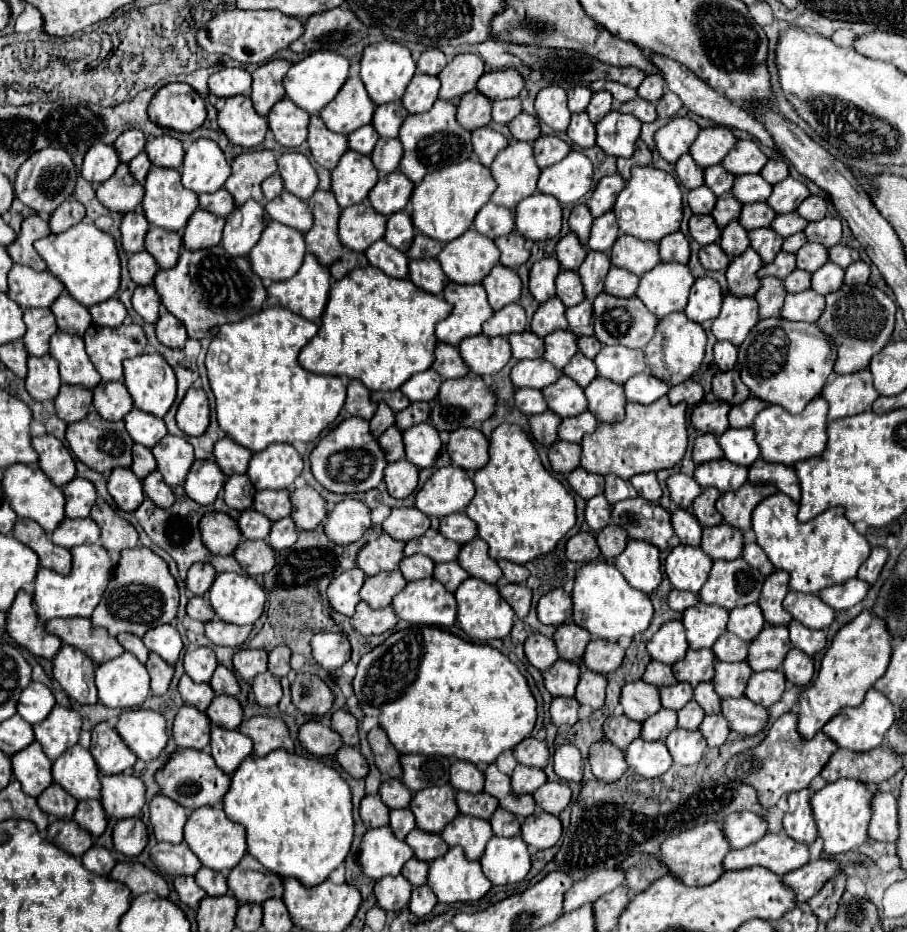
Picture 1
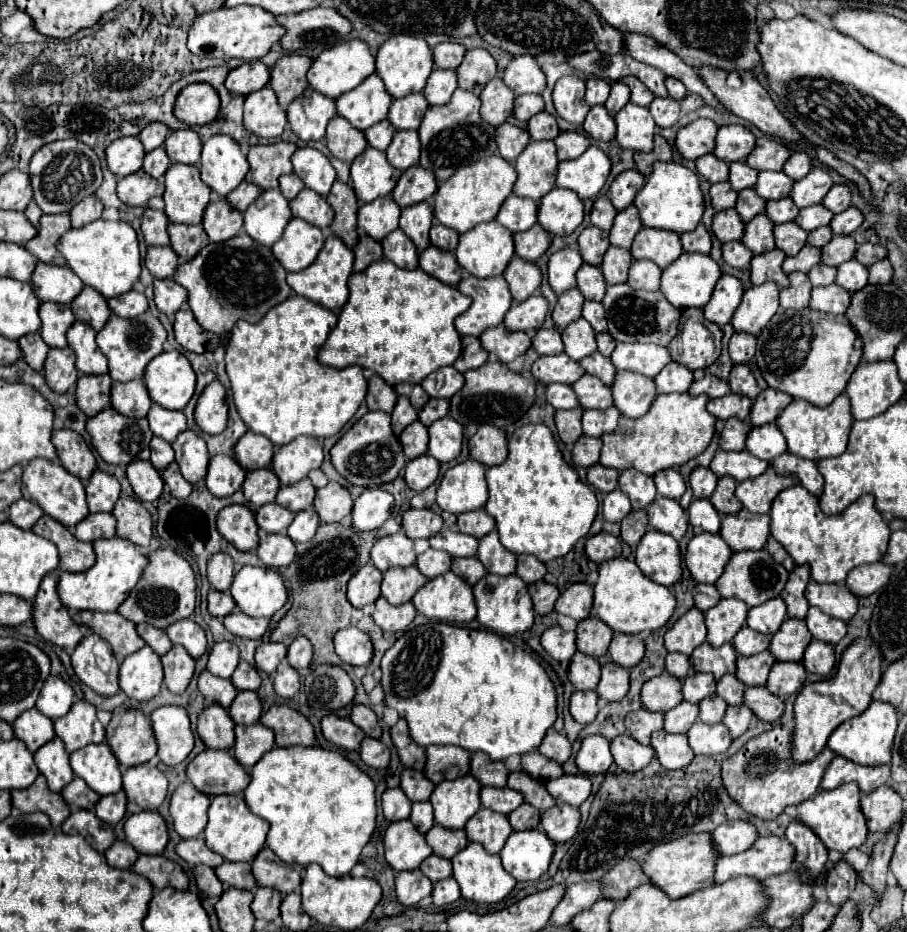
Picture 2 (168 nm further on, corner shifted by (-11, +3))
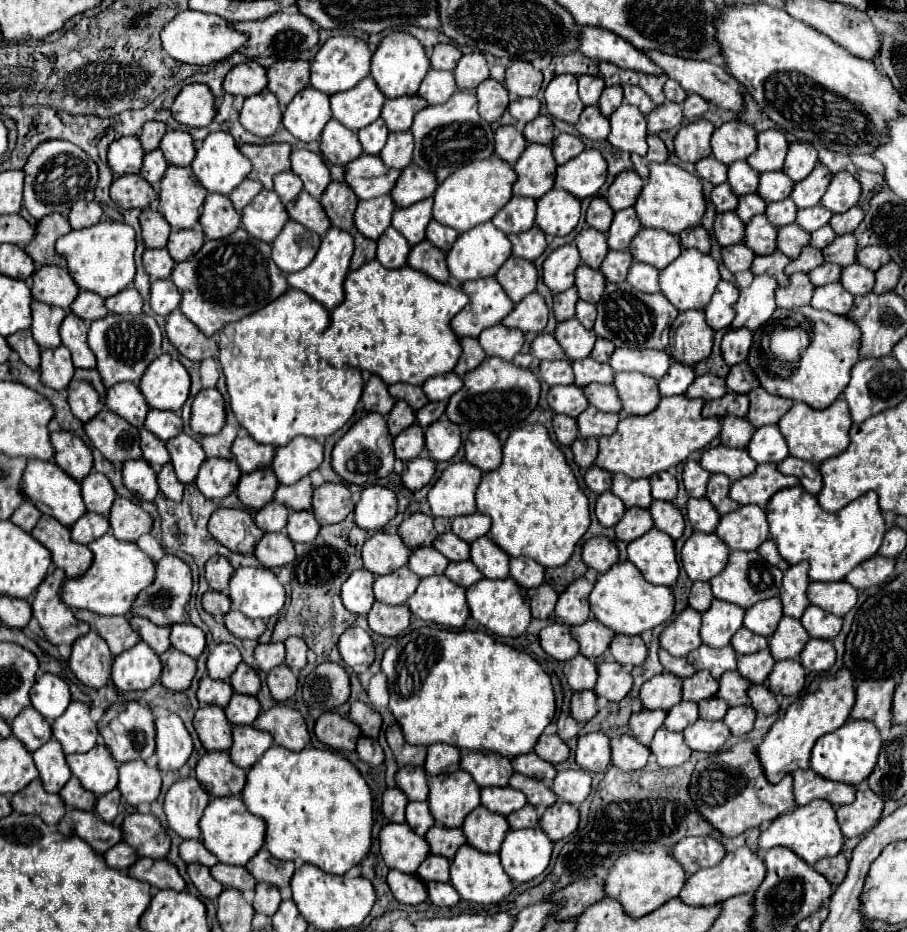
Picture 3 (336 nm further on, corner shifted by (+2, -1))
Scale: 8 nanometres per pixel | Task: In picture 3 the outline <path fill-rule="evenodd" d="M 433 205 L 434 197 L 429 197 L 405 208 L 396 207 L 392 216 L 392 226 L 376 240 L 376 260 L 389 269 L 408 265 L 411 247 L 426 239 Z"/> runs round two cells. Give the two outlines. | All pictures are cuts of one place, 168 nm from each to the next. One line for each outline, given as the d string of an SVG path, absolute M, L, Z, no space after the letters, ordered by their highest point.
M434 197L425 198L405 208L396 207L392 226L396 228L411 247L426 239L426 229L432 219Z
M389 226L376 241L376 260L384 264L386 268L395 269L408 265L411 246L405 236L401 235L396 228Z

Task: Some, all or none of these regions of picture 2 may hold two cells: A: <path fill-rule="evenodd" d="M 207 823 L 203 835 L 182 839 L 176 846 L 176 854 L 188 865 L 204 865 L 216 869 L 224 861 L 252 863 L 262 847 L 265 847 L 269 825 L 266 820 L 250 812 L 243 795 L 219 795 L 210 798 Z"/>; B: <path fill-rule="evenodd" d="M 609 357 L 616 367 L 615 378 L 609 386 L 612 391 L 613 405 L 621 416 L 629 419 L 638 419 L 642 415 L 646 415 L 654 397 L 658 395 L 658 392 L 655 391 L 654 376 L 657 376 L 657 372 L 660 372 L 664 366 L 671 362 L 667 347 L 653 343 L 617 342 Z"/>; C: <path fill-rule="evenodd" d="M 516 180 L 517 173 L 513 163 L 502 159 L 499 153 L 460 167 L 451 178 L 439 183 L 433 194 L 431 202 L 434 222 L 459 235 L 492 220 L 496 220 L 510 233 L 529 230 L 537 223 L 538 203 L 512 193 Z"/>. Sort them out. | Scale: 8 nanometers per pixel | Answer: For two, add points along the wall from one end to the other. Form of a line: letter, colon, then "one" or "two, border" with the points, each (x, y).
A: two, border (203, 836), (205, 844), (224, 860)
B: two, border (616, 371), (636, 371), (652, 379)
C: two, border (511, 193), (500, 205), (494, 216), (495, 219)

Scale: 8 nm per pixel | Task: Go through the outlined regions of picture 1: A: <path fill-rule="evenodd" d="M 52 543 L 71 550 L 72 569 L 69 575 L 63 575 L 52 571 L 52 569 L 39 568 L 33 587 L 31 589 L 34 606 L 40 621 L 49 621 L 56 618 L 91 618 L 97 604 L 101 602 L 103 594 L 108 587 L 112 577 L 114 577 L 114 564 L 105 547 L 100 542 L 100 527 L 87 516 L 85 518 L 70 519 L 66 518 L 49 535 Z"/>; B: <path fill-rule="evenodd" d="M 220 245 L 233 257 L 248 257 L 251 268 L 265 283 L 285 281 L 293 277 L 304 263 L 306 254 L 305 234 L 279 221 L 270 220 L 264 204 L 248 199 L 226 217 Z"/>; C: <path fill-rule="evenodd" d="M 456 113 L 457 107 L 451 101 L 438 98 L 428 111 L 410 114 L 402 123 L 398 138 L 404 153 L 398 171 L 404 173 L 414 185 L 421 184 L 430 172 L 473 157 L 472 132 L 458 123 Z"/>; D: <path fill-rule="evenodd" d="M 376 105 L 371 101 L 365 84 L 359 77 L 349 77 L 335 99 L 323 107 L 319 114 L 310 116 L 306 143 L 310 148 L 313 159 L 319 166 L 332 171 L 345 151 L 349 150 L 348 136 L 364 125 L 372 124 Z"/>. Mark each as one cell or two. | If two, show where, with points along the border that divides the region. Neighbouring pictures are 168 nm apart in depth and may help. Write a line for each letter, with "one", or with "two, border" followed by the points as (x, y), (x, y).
A: two, border (99, 542), (79, 544), (71, 550)
B: two, border (270, 220), (248, 252), (248, 256)
C: one
D: two, border (319, 114), (324, 124), (330, 130), (347, 136)

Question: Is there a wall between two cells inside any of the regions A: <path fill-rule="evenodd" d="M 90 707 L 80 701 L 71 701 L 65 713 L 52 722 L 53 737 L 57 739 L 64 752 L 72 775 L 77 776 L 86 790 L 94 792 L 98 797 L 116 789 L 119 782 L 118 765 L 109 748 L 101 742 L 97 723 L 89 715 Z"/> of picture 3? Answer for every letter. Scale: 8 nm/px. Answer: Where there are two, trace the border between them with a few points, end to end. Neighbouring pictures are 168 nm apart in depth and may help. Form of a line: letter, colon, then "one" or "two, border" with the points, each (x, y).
A: two, border (100, 741), (88, 750), (66, 755)

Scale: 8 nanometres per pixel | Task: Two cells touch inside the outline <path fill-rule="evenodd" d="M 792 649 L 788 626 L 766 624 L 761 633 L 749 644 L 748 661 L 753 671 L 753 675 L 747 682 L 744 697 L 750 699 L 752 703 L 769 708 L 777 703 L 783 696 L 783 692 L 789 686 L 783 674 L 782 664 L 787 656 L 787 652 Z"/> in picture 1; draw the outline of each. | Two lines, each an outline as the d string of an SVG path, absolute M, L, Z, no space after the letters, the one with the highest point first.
M766 624L761 633L749 644L748 661L753 672L781 669L787 652L792 649L788 626Z
M782 669L753 672L747 682L744 697L752 703L769 708L781 699L788 686Z

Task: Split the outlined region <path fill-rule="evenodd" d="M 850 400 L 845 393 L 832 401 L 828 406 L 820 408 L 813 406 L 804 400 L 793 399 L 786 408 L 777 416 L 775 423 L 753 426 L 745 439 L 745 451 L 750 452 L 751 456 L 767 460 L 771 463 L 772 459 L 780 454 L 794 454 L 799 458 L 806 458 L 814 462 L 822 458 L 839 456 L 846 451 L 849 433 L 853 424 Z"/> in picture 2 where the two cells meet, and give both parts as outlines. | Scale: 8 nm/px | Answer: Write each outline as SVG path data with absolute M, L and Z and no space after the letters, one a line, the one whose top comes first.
M845 393L839 394L830 405L823 408L813 406L801 399L793 399L793 402L783 408L775 420L778 430L784 435L787 453L814 462L843 454L846 451L853 424L849 404L850 400Z
M775 423L753 426L747 432L745 451L771 463L775 457L787 453L786 441Z

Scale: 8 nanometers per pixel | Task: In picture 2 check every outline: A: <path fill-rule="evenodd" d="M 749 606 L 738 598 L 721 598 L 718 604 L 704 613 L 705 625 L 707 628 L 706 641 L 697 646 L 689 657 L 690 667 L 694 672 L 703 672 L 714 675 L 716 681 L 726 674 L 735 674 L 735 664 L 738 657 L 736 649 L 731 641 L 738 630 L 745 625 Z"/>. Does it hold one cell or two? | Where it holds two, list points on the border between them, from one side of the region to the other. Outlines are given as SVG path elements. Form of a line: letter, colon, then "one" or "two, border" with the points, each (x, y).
A: two, border (706, 641), (713, 647), (727, 642), (730, 643)

